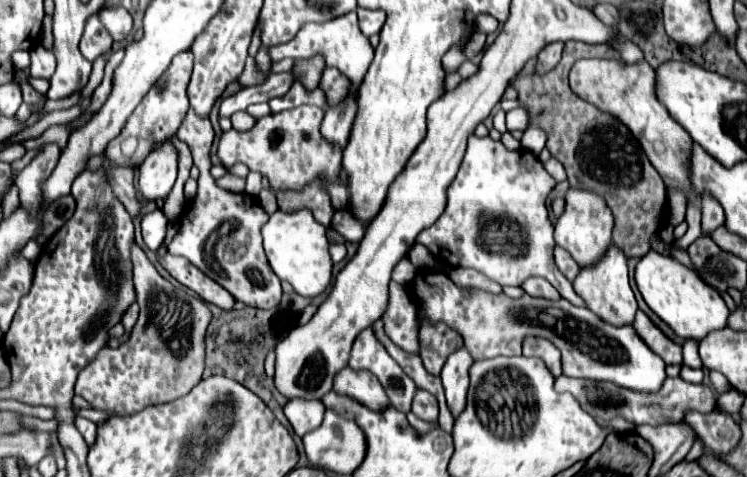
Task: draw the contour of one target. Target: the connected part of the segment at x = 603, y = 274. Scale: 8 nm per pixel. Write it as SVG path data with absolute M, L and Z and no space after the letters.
M610 246L610 252L606 252L606 256L594 268L582 268L578 278L574 280L574 290L586 302L586 306L596 316L600 316L604 322L608 322L612 326L626 326L626 324L634 322L638 304L636 304L636 298L634 298L634 292L632 292L630 280L628 280L626 256L618 254L616 248Z

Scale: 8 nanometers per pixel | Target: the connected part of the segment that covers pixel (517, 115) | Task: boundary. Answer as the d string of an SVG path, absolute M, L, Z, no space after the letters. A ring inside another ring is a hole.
M514 108L506 114L506 126L508 130L526 130L528 126L528 116L520 108Z

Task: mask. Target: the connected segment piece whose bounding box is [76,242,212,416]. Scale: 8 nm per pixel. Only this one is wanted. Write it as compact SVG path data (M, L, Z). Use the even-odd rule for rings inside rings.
M132 242L130 246L130 258L132 258L132 272L134 272L134 290L136 290L136 302L140 306L140 316L128 336L126 342L122 342L118 348L104 346L98 356L80 372L76 380L76 394L80 394L84 400L90 402L94 410L108 410L112 416L132 416L140 410L144 410L150 404L160 402L172 402L184 394L188 394L202 378L204 372L204 354L206 354L206 328L212 320L212 312L208 304L190 288L176 286L162 278L154 264L146 258L144 250Z

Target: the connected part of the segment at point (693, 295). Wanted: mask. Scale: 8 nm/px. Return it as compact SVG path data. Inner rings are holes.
M650 250L646 256L640 258L636 266L636 286L646 300L646 304L682 338L694 338L702 340L708 332L720 330L726 326L728 320L728 306L722 300L722 296L702 282L700 276L696 276L694 270L682 266L670 256L658 254Z

